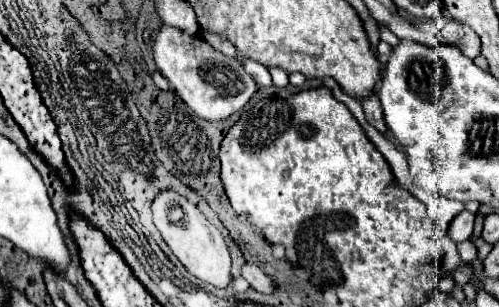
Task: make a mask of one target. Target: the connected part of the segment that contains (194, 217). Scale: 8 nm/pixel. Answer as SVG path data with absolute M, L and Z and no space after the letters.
M162 190L152 200L152 214L154 214L154 224L160 230L164 242L170 246L174 256L184 264L184 268L192 276L218 288L224 288L232 280L230 252L220 230L212 226L206 220L206 216L192 202L188 202L188 198L184 198L174 190Z

